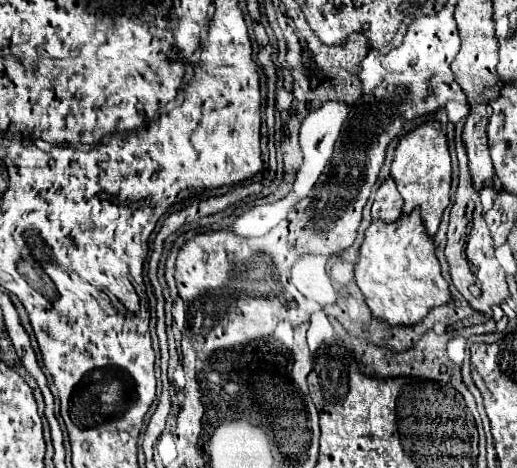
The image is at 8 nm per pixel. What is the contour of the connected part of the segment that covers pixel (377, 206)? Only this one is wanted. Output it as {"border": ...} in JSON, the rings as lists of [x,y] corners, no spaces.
{"border":[[[386,178],[376,192],[376,200],[372,204],[372,218],[384,222],[396,222],[402,214],[402,196],[396,190],[392,178]]]}

